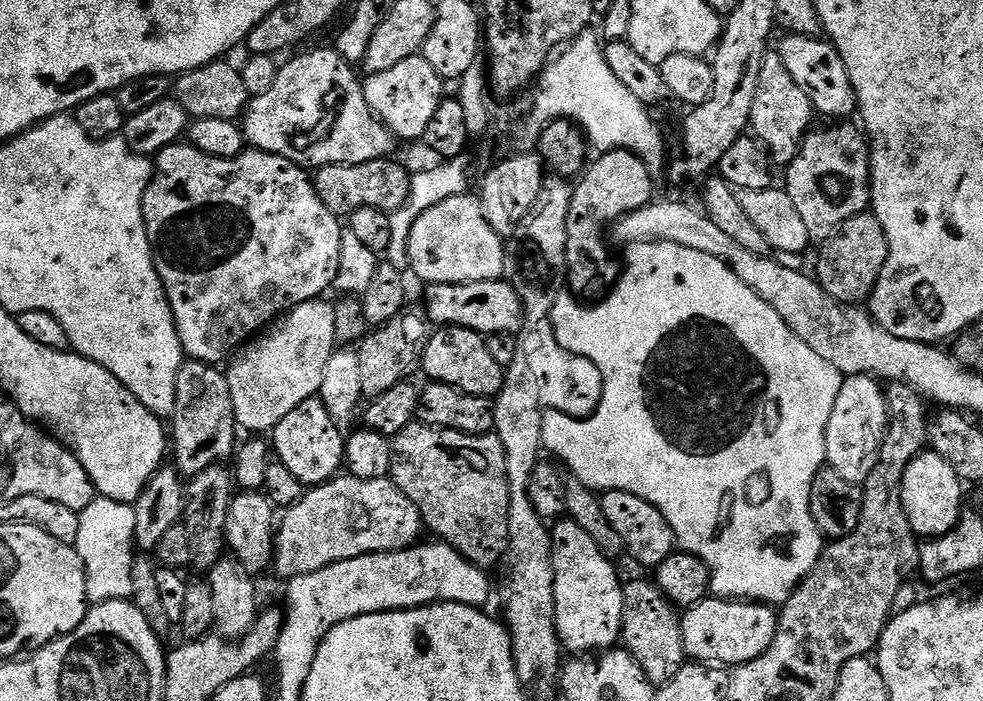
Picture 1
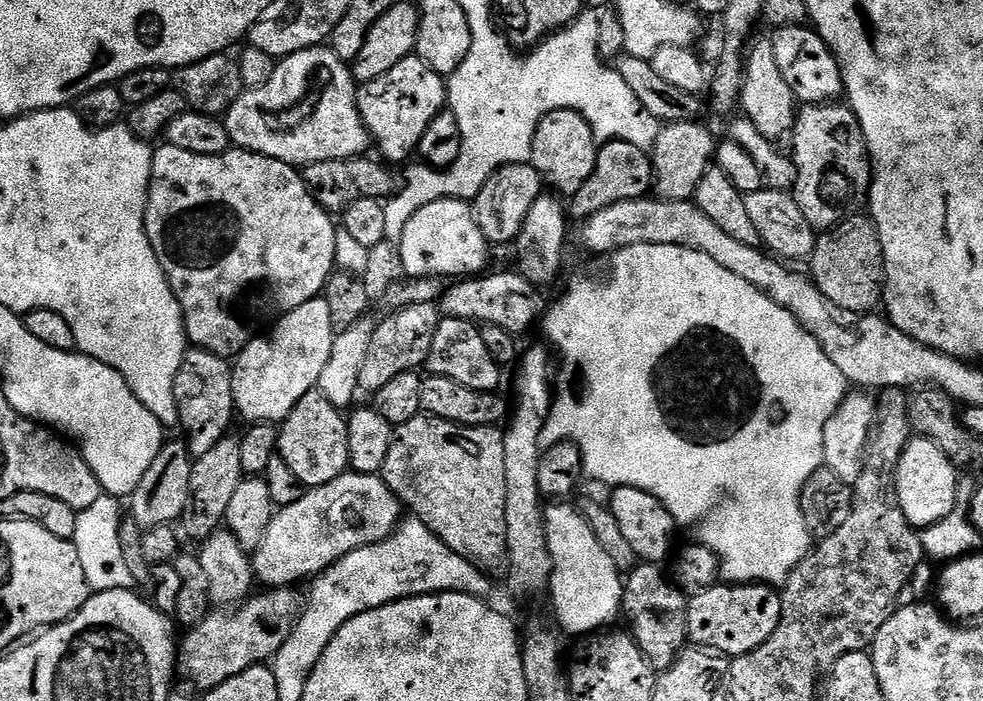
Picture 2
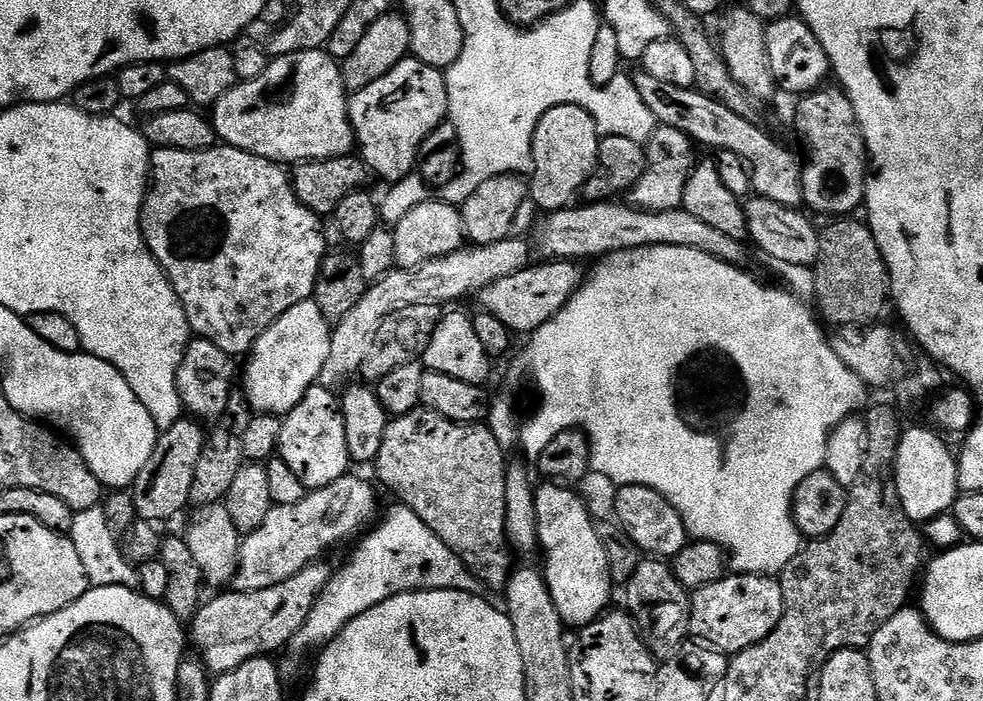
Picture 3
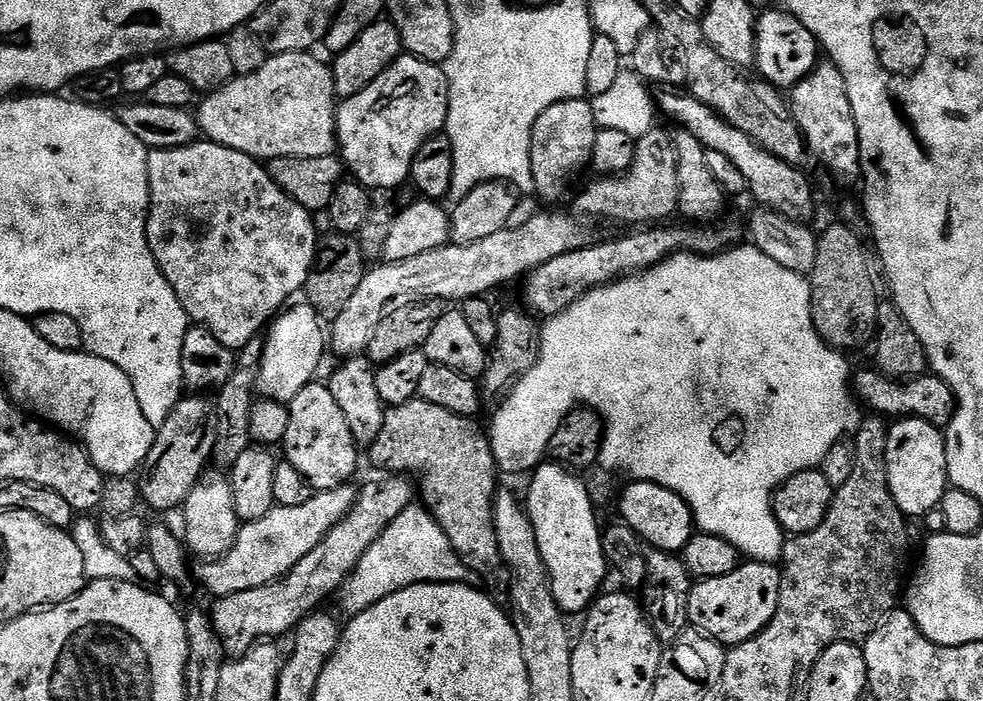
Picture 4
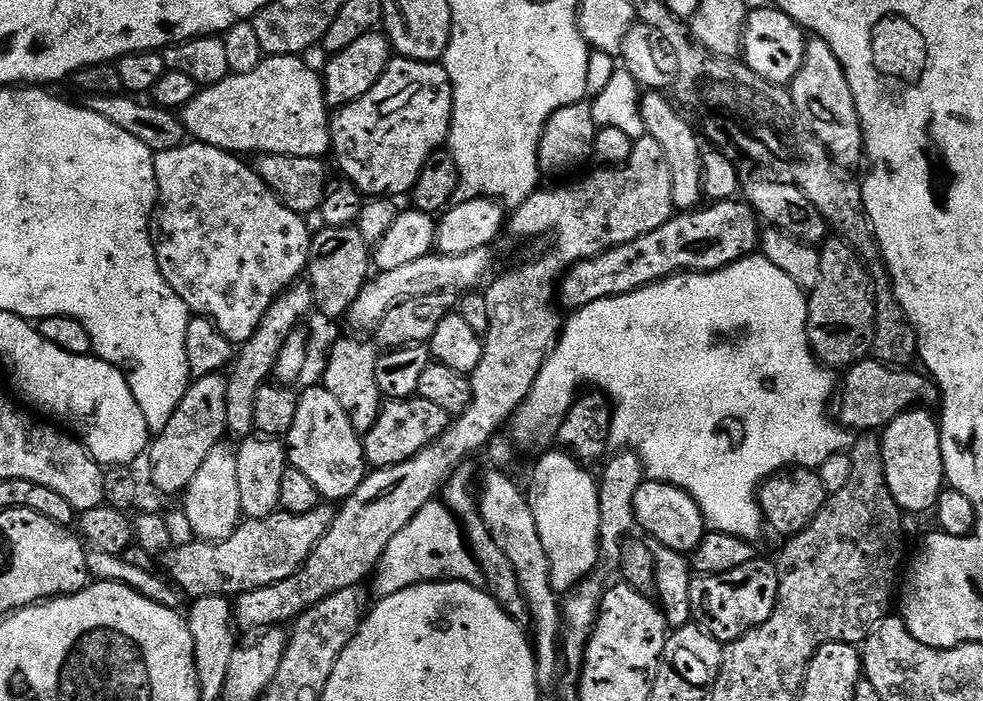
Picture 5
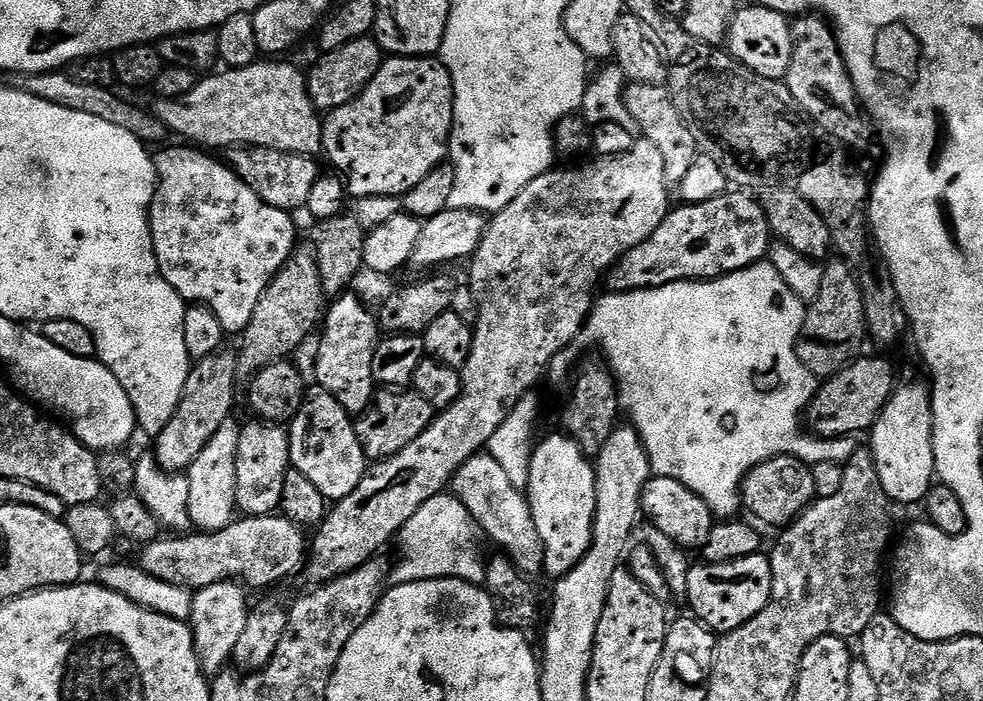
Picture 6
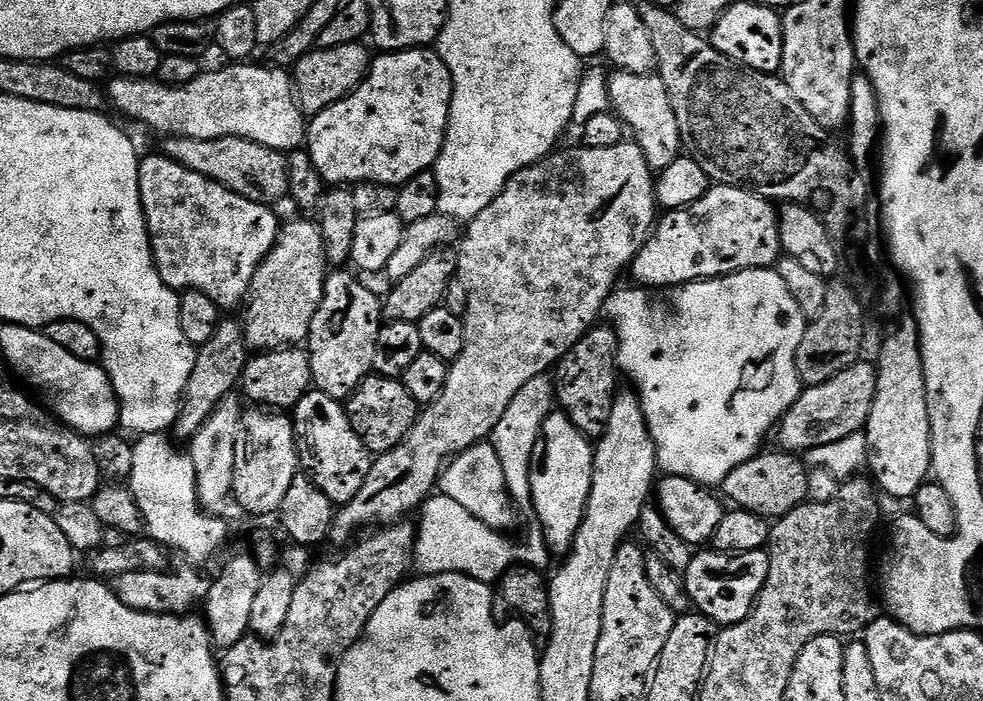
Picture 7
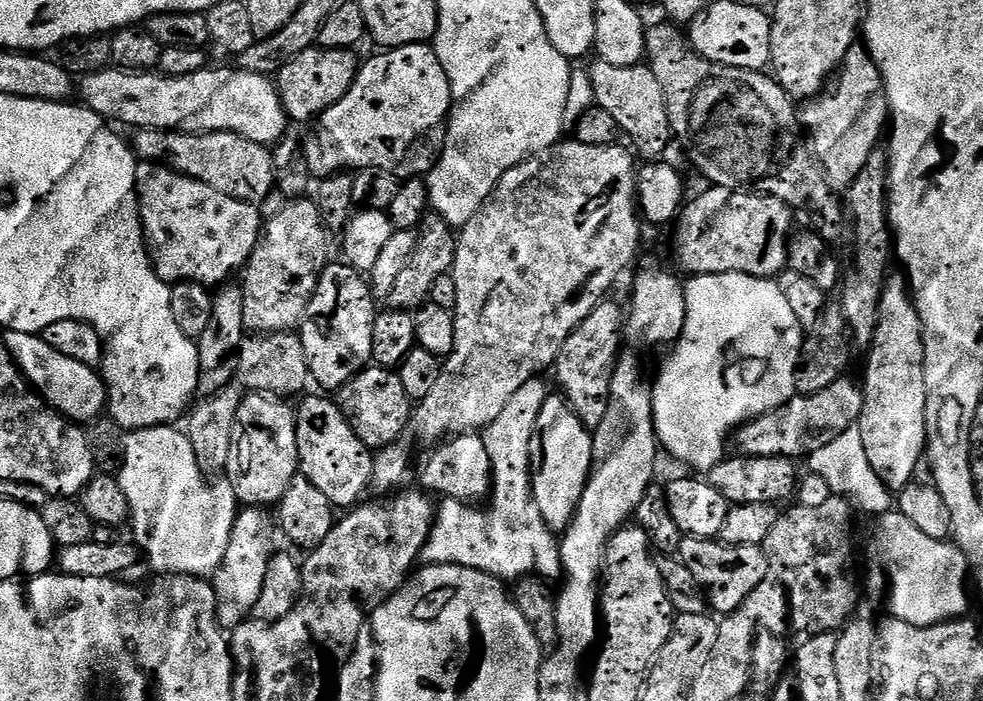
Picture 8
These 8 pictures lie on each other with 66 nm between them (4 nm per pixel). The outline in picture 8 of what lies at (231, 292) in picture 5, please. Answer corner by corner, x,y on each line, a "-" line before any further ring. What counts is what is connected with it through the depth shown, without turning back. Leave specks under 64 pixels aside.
137,163
136,199
140,202
140,221
144,223
144,243
152,257
152,269
170,286
183,280
205,286
223,285
248,265
260,243
262,215
257,205
230,198
230,194
222,194
222,190
162,164

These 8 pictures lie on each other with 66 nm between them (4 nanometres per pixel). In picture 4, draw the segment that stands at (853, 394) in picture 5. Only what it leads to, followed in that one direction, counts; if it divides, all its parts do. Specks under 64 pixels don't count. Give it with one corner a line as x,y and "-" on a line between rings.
871,370
872,372
855,373
854,376
854,396
857,401
865,409
869,408
869,413
875,414
880,418
915,418
930,422
934,427
941,430
947,429
948,424
952,420
953,414
956,412
956,395
950,390
950,386
942,377
935,374
925,374
917,376
914,380
894,380
890,376
884,375
879,370

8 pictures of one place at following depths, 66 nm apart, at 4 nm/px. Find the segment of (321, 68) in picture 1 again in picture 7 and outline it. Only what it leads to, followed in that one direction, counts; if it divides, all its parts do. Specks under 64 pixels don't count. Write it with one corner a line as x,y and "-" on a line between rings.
232,62
227,65
229,68
220,68
217,72
201,71
198,78
194,78
194,82
190,82
187,86
166,86
161,84
159,80
153,78
150,80
126,80
123,78
112,78
106,84
106,96
118,111
124,116
129,116
132,120
137,120
140,124
145,124
148,128
153,128
156,132
161,132
161,137
169,136
189,136
190,138
198,138
199,140
209,140
210,138
246,138
250,142
258,142
262,146
270,146
274,150
288,154
305,143
306,140
306,113
300,107
300,101
296,98
296,90
294,80
285,69
275,66
267,66
268,68
259,68
256,62

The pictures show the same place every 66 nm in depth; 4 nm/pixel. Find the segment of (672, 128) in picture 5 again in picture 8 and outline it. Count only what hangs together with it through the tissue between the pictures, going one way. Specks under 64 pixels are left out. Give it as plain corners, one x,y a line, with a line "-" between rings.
597,59
596,65
590,68
592,77
592,89
596,94
595,107
606,110
614,117
614,122
618,122
621,133
625,137
632,139
631,147
648,162
656,162
661,159
660,156
668,148
668,143
673,143
672,127
670,126
670,118
668,117
668,107
666,106
666,98
662,94
662,85
658,82
658,78
654,78
651,68
643,63
634,66
610,66
610,62

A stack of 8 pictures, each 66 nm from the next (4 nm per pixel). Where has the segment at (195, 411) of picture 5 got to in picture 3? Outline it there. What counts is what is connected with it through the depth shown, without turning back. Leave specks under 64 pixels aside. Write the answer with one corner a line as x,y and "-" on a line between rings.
182,418
159,433
150,462
146,462
142,474
138,474
136,483
130,489
139,519
161,522
189,507
190,486
194,486
194,472
198,470
198,460
202,458
205,443
205,425
195,418

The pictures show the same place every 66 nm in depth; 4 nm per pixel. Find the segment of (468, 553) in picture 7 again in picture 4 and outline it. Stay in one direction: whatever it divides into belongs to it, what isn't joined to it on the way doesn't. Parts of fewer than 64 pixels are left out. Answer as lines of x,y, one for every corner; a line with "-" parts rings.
419,503
413,504
370,546
364,561
349,574
344,587
338,593
338,601
348,614
355,614
382,602
390,594
415,584
466,584
470,573
460,555
450,546
450,538
438,526
438,522
427,508

